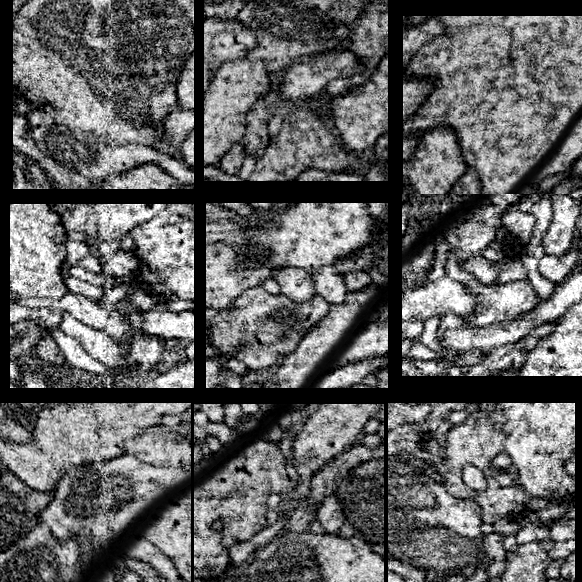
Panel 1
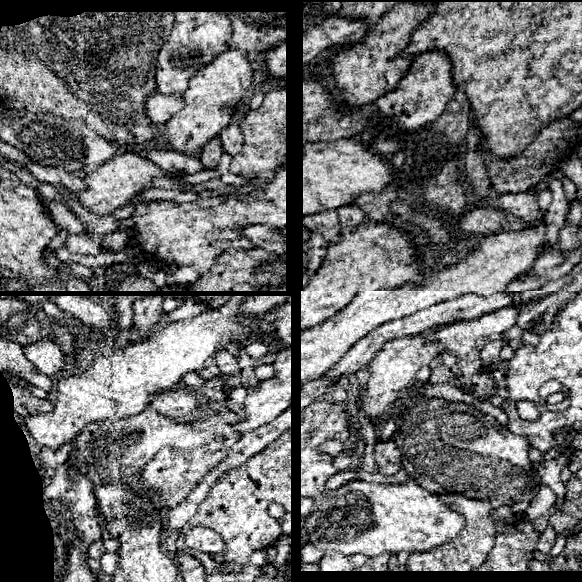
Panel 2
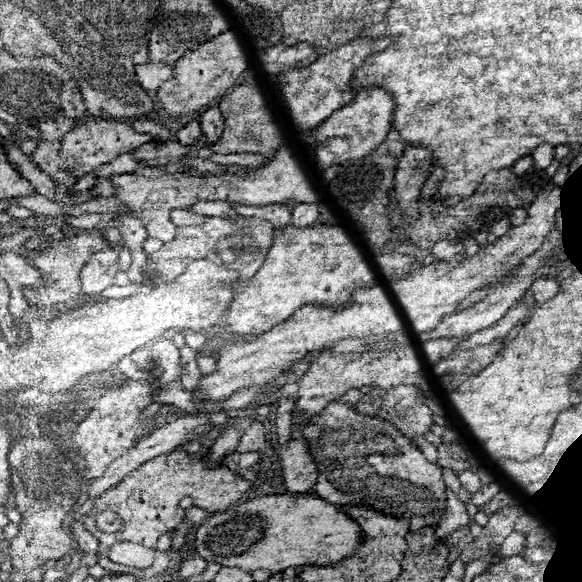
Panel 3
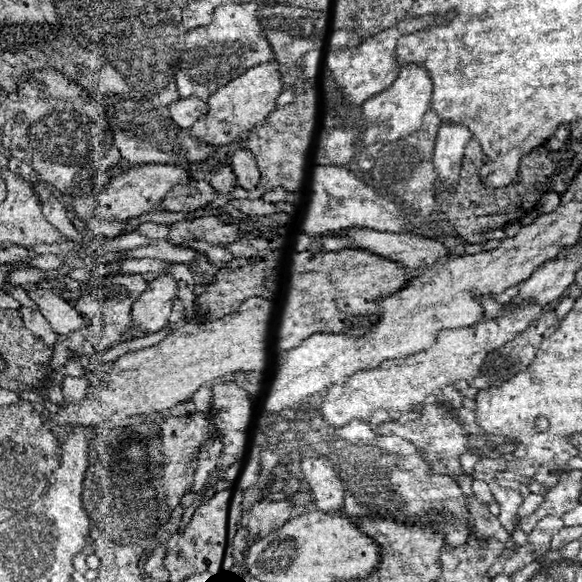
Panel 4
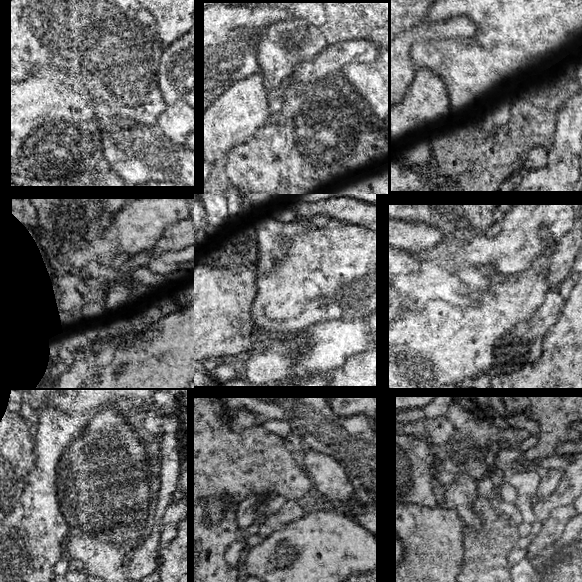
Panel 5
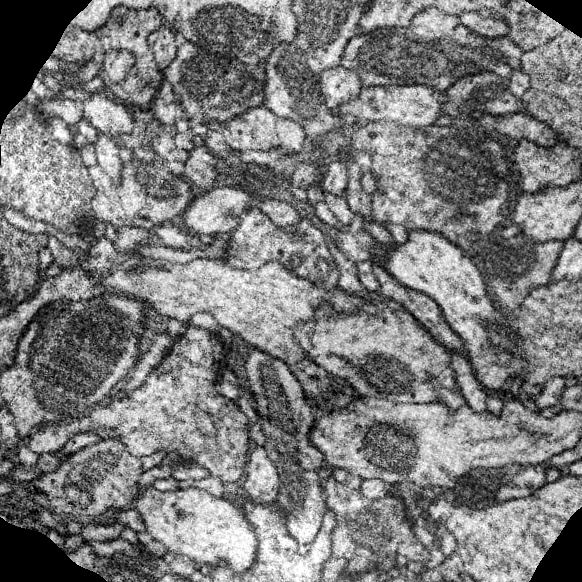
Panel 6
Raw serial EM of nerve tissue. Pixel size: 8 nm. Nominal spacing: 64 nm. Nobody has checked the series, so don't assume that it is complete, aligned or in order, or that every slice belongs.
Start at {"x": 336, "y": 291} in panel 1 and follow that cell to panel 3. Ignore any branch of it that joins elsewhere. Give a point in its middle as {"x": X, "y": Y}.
{"x": 278, "y": 217}

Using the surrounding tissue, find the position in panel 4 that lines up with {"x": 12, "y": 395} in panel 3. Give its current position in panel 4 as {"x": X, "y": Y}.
{"x": 77, "y": 439}

